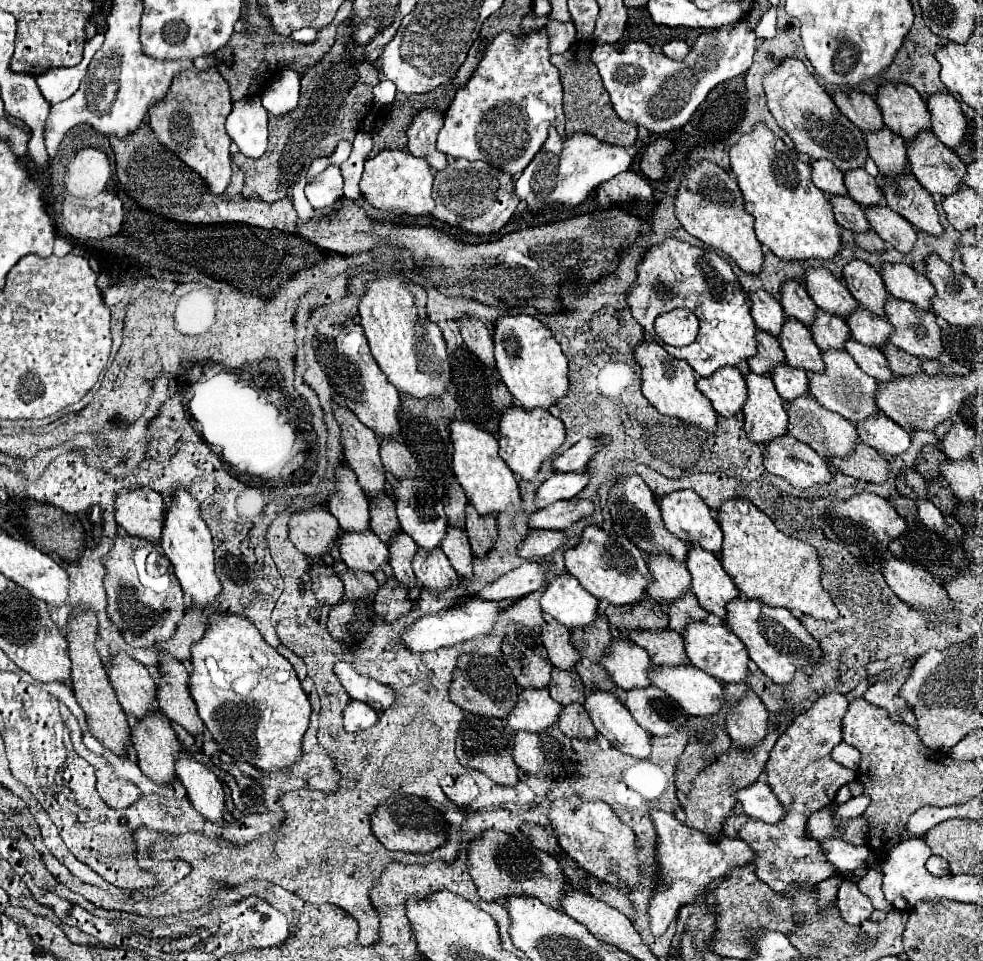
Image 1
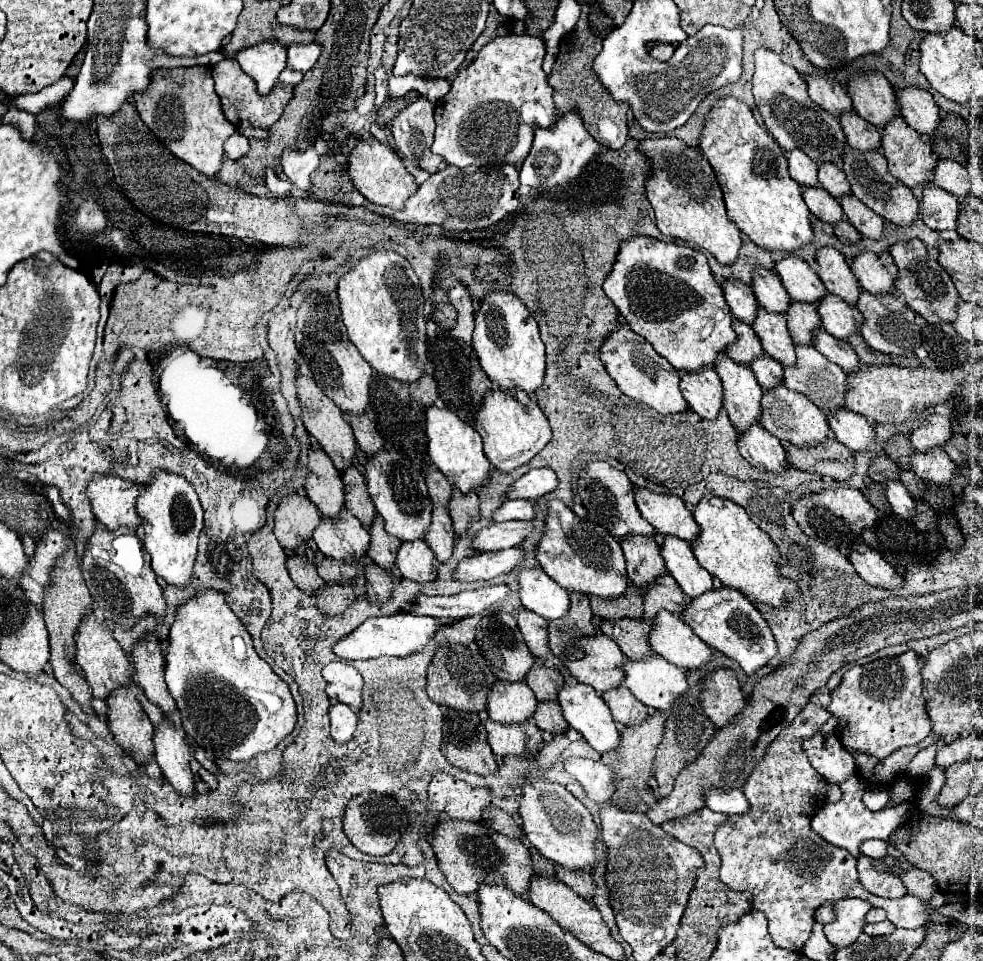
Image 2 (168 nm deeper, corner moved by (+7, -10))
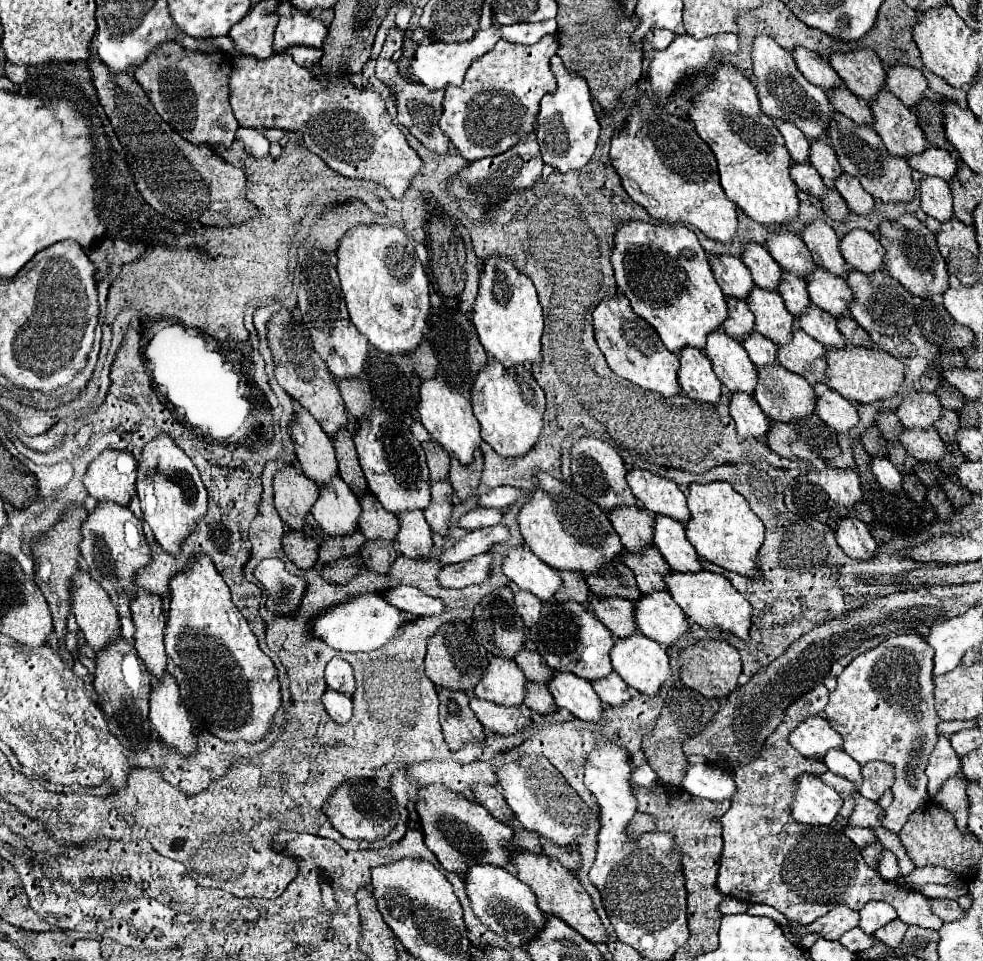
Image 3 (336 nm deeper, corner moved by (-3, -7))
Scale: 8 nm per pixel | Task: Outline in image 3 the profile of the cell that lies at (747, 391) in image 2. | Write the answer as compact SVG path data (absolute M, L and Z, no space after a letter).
M717 329L707 337L705 353L713 363L715 375L731 393L755 393L757 369L751 365L751 359L739 341L731 339L727 333L723 333L723 329Z

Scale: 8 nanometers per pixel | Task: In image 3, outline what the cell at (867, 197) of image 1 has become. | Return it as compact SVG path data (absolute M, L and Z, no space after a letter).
M813 141L811 143L811 165L819 171L823 181L833 187L835 179L843 175L843 167L839 165L839 159L835 157L835 151L825 141Z

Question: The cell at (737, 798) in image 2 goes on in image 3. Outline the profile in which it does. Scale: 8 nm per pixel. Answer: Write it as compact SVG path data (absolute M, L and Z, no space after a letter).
M689 765L683 777L683 789L695 797L709 801L725 801L735 795L735 781L731 773L713 765Z

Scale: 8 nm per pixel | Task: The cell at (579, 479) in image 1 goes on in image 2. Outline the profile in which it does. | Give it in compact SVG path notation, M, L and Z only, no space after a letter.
M507 500L493 512L493 522L505 520L533 520L535 518L535 502L529 500Z

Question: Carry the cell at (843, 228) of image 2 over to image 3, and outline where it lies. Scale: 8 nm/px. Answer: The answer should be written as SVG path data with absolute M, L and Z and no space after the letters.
M833 187L829 189L827 199L823 199L821 203L823 203L823 211L825 211L831 219L845 221L845 219L849 217L849 207L847 207L847 203L843 201L843 197L841 197Z

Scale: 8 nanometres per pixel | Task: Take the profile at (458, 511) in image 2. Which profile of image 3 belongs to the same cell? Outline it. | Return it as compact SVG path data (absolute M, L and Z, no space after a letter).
M475 453L475 461L471 465L461 465L455 457L451 459L451 471L449 471L449 481L455 489L455 495L459 501L465 501L477 491L477 485L481 481L483 473L483 453Z

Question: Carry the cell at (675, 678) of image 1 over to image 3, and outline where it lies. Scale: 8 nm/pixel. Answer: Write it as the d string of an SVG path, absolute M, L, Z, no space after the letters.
M635 633L627 639L617 639L615 649L611 651L611 663L613 663L613 669L621 675L621 679L629 687L633 687L639 693L649 695L649 697L655 697L661 691L661 687L665 685L665 681L671 679L671 663L669 663L667 649L641 633Z

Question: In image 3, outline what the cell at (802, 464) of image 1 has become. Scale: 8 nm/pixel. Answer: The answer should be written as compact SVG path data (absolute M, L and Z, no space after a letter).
M735 393L731 399L731 417L737 423L737 433L743 439L765 439L771 429L771 421L761 413L755 399L747 393Z

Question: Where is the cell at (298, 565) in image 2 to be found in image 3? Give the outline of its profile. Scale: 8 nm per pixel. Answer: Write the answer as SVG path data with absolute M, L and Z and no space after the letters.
M289 531L283 535L285 555L303 571L315 567L319 545L313 539L307 539L303 531Z

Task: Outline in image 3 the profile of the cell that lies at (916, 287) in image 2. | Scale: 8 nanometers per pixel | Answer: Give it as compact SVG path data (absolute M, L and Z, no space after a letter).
M903 215L897 221L885 221L879 227L881 245L887 249L885 267L903 287L921 299L933 299L933 295L943 295L949 289L949 273L945 259L937 249L935 235L913 215Z

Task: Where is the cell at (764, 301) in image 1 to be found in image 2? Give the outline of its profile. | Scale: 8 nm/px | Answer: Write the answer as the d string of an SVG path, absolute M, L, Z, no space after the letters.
M729 278L729 280L725 280L725 288L721 284L721 290L723 290L725 302L731 308L731 314L735 318L743 320L745 324L751 324L755 320L755 310L757 310L757 300L753 296L751 286L747 286L735 278Z

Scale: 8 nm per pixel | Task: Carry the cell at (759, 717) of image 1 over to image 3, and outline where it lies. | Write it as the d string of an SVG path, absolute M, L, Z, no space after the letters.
M701 641L697 645L681 651L681 679L683 683L703 693L705 697L725 697L737 689L737 679L741 675L741 657L727 641Z

